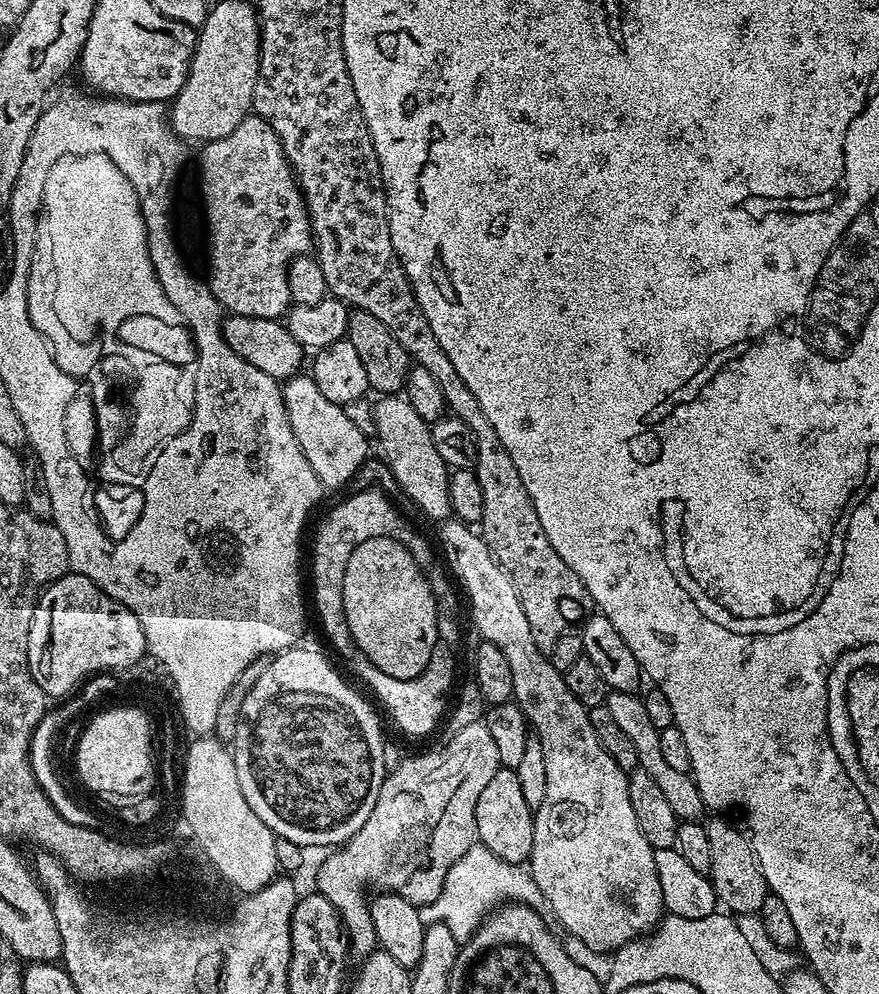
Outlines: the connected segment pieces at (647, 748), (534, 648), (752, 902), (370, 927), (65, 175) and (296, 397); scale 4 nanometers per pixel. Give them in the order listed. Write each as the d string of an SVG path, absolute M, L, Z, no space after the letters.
M609 691L606 706L614 717L614 722L618 722L618 727L630 738L634 750L638 750L639 771L650 774L650 778L654 778L654 783L662 789L666 802L674 810L676 819L681 822L686 820L699 821L700 815L705 815L706 812L702 794L698 794L698 786L692 781L689 773L673 770L667 764L666 757L662 754L660 729L656 728L654 722L650 722L650 717L646 715L643 699L636 692Z
M455 518L443 521L439 528L440 544L444 547L444 552L442 551L443 559L448 564L449 562L452 563L450 572L456 580L457 578L460 579L460 582L458 581L459 587L461 589L464 587L468 591L468 602L466 598L466 604L467 607L468 604L472 607L472 620L476 623L477 630L480 631L479 639L498 646L498 650L502 650L502 654L506 657L506 663L510 666L510 678L514 678L514 690L512 691L514 703L524 711L524 717L528 720L531 731L542 742L542 755L546 757L546 798L542 798L542 806L535 809L532 817L534 842L532 843L530 867L534 882L544 896L546 908L549 908L556 915L557 922L565 928L565 933L568 936L582 938L582 942L586 942L586 946L594 946L594 950L602 950L611 954L617 948L626 946L626 942L638 940L641 936L648 935L665 915L664 903L662 902L662 886L658 883L658 866L654 866L654 850L650 846L650 842L646 842L646 834L642 834L642 830L638 830L638 818L634 818L634 806L630 806L629 773L620 769L618 762L614 762L614 758L610 758L610 754L606 754L602 742L598 742L598 734L594 734L594 726L590 726L589 709L584 708L582 702L578 702L578 698L574 698L574 694L570 694L570 686L566 686L564 674L556 669L551 659L534 642L534 637L530 635L530 622L526 622L526 613L522 611L522 602L518 602L518 594L514 590L510 578L502 570L499 562L492 557L492 552L486 546L483 535L475 527Z
M716 814L711 817L712 821L707 821L706 827L710 834L711 861L710 879L716 899L721 905L724 904L729 913L740 915L754 915L759 913L764 899L770 895L768 883L762 874L762 870L756 861L756 855L752 849L752 841L739 827L735 828L731 824L731 819L723 815Z
M483 722L465 726L463 730L451 733L441 748L433 752L424 752L421 756L405 755L398 767L389 771L382 782L382 790L378 794L378 802L374 802L374 810L370 810L370 818L366 818L366 826L358 830L328 856L320 864L316 872L315 891L321 892L330 906L334 906L341 925L348 937L353 953L363 958L377 947L374 934L374 922L369 897L364 897L367 888L373 888L376 894L391 894L406 898L406 902L417 906L432 904L438 894L442 894L442 886L446 882L446 874L450 874L450 866L470 850L478 842L476 835L476 807L482 789L494 778L494 774L502 765L498 758L498 749L494 746L494 738L490 730L486 730Z
M95 150L85 152L88 152L85 156L65 154L56 161L46 178L38 213L44 220L42 228L46 232L46 240L50 240L50 262L56 262L56 274L50 272L50 280L56 280L56 286L50 284L50 290L56 288L58 316L66 324L72 324L76 316L84 316L82 306L86 306L86 316L92 318L106 302L110 302L110 298L114 298L116 290L130 290L130 312L144 314L144 318L170 320L173 306L166 298L148 257L148 230L144 226L140 199L134 186L109 156Z
M297 374L291 380L283 381L282 391L286 414L290 418L290 426L294 430L294 438L298 442L302 454L306 454L306 462L310 462L310 470L314 470L314 474L318 474L325 489L340 488L343 484L344 487L351 485L352 476L360 469L362 462L369 459L369 437L364 436L362 430L358 430L358 426L354 426L354 422L350 422L350 418L346 418L341 405L330 402L330 398L323 396L322 390L318 390L311 375Z

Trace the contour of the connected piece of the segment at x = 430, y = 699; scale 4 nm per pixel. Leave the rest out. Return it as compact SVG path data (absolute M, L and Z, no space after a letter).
M374 488L365 492L348 494L341 504L336 504L324 516L324 521L316 528L316 537L312 540L312 588L310 584L310 600L316 603L316 616L320 619L320 628L332 648L348 663L348 668L356 676L368 680L368 688L380 699L379 707L388 711L388 716L408 736L428 736L436 727L441 727L442 717L448 704L448 691L452 688L452 679L456 676L456 660L452 657L453 649L437 646L430 654L430 662L418 678L399 680L390 678L390 674L382 674L362 650L354 642L350 634L350 626L346 626L344 617L344 599L342 598L342 582L346 574L346 562L350 554L362 542L375 536L389 536L399 544L411 547L414 562L420 568L432 568L432 557L437 554L434 544L424 540L424 536L391 504L385 493Z

